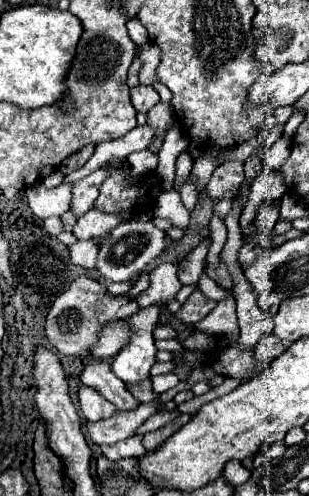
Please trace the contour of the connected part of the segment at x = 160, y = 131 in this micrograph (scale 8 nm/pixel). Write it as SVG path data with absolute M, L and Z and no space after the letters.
M157 103L153 109L147 111L147 123L157 129L157 139L151 147L153 153L159 151L161 147L161 141L163 141L163 135L165 135L165 129L175 121L175 115L173 109L169 107L169 103Z

